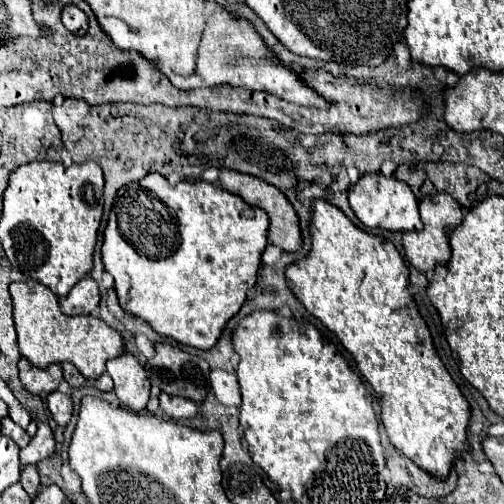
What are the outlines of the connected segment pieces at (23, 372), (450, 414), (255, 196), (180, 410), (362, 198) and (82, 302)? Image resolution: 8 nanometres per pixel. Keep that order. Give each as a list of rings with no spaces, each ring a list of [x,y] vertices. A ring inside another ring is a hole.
[[[22,358],[18,362],[20,368],[20,380],[24,384],[24,388],[34,394],[34,396],[46,396],[50,392],[54,392],[58,388],[58,384],[62,382],[62,368],[58,364],[52,364],[44,370],[32,366],[26,358]]]
[[[324,200],[312,202],[310,236],[310,252],[286,268],[288,288],[314,318],[338,336],[342,346],[352,354],[356,368],[376,392],[380,416],[390,442],[426,472],[436,478],[446,478],[454,458],[460,458],[468,450],[466,426],[470,420],[470,406],[438,358],[430,332],[418,314],[418,306],[406,290],[408,266],[390,240],[356,228],[338,206]]]
[[[220,168],[220,176],[218,176],[218,184],[228,190],[228,192],[234,192],[238,196],[244,198],[244,202],[248,202],[250,206],[256,206],[260,210],[264,210],[270,218],[270,228],[268,228],[268,240],[272,244],[276,244],[278,248],[286,250],[286,252],[296,252],[300,246],[302,246],[302,238],[300,238],[300,228],[298,228],[298,216],[292,208],[292,204],[286,200],[286,196],[274,188],[272,184],[256,178],[256,176],[250,176],[250,174],[242,174],[242,172],[236,172],[236,170],[230,170],[230,168]]]
[[[160,394],[160,408],[172,420],[194,418],[196,412],[198,412],[196,402],[192,402],[188,398],[180,398],[180,396],[168,396],[168,394]]]
[[[362,174],[362,178],[348,188],[348,200],[354,214],[360,218],[362,224],[370,228],[384,228],[390,232],[396,230],[422,230],[422,220],[418,216],[418,200],[412,194],[410,186],[394,176],[386,178],[384,174]]]
[[[84,276],[64,298],[58,298],[58,302],[64,314],[90,314],[100,302],[98,286],[90,276]]]

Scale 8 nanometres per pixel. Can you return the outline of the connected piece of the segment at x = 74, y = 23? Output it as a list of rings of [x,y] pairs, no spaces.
[[[70,4],[70,6],[66,6],[66,8],[62,10],[62,22],[64,22],[64,26],[66,26],[72,34],[78,34],[78,36],[86,34],[86,30],[88,30],[86,14],[84,14],[78,6],[74,6],[74,4]]]

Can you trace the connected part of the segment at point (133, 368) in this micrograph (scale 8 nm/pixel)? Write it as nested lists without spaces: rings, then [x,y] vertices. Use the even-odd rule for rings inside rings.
[[[124,352],[106,362],[106,372],[114,380],[114,392],[122,406],[132,412],[142,412],[150,398],[150,382],[142,364]]]

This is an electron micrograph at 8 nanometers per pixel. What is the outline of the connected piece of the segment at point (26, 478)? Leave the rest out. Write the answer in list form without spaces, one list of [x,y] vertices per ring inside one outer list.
[[[24,466],[22,468],[22,486],[24,490],[34,498],[40,490],[40,478],[38,478],[38,470],[36,466]]]

